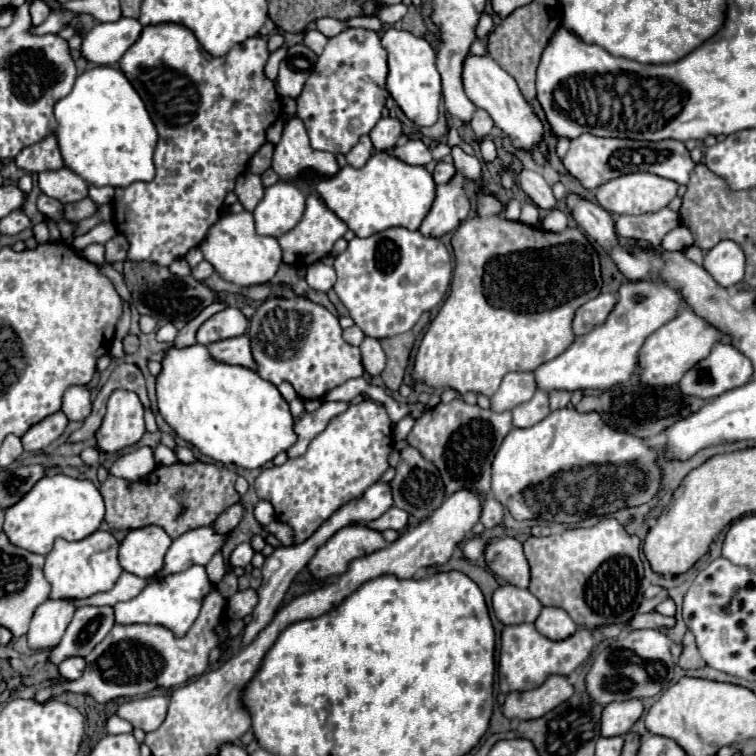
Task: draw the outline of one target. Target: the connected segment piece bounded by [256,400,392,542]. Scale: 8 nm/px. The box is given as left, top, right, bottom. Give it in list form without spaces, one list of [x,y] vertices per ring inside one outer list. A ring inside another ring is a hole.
[[[364,400],[360,404],[350,404],[346,412],[338,414],[322,434],[318,434],[308,452],[300,458],[288,458],[282,466],[266,468],[256,480],[256,492],[262,500],[268,500],[274,506],[276,518],[294,528],[296,542],[306,540],[334,510],[342,504],[358,498],[368,486],[380,480],[380,476],[388,470],[388,456],[392,452],[392,424],[386,414],[386,408],[378,402]]]

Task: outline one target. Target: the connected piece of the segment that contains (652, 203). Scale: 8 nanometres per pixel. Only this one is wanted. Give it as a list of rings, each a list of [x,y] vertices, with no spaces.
[[[636,172],[602,184],[602,188],[596,190],[596,200],[614,216],[644,214],[668,206],[668,202],[676,196],[676,190],[678,184],[674,180]]]

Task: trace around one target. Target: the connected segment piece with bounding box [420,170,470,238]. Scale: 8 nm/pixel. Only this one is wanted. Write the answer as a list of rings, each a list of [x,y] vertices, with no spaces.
[[[460,170],[454,172],[450,182],[436,186],[436,198],[430,212],[420,224],[420,232],[426,236],[444,236],[458,228],[470,212],[470,200],[464,192],[464,176]]]

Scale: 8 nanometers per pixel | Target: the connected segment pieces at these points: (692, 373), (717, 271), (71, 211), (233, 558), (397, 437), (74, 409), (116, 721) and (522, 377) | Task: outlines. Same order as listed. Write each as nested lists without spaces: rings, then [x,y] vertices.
[[[718,342],[706,360],[700,360],[694,368],[690,368],[686,372],[686,376],[680,380],[678,386],[682,388],[682,392],[686,392],[686,396],[702,396],[704,400],[710,400],[710,398],[716,398],[728,390],[748,384],[752,380],[752,376],[754,376],[752,362],[736,346]]]
[[[722,240],[706,252],[704,270],[724,288],[738,284],[744,278],[746,256],[738,242]]]
[[[84,198],[80,202],[74,202],[74,204],[66,204],[66,218],[68,220],[74,220],[74,222],[80,222],[84,218],[90,218],[94,216],[98,210],[98,206],[90,200],[90,198]]]
[[[244,542],[244,544],[238,544],[238,546],[232,550],[232,554],[230,554],[230,558],[228,558],[228,564],[230,564],[230,566],[242,566],[242,568],[246,568],[246,566],[250,564],[252,556],[254,556],[252,546]]]
[[[412,416],[402,418],[402,420],[396,424],[396,428],[394,428],[394,442],[404,440],[404,438],[408,436],[408,432],[412,430],[412,426],[414,426],[414,418],[412,418]]]
[[[92,380],[88,384],[78,384],[78,386],[70,386],[64,392],[62,398],[62,412],[66,414],[68,420],[78,420],[82,422],[90,410],[92,410],[92,400],[90,394],[92,390],[98,386],[98,380]]]
[[[110,716],[106,722],[106,728],[110,734],[122,734],[122,732],[132,732],[132,724],[118,718],[118,716]]]
[[[510,372],[502,378],[498,392],[490,398],[492,402],[490,408],[494,412],[514,410],[516,406],[528,402],[536,390],[538,390],[538,384],[532,372]]]

